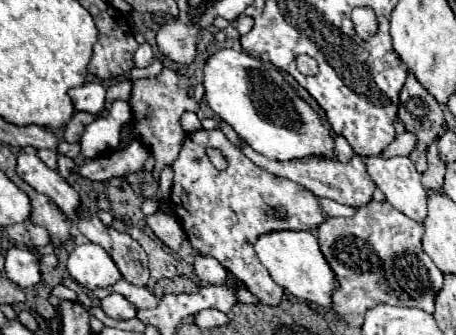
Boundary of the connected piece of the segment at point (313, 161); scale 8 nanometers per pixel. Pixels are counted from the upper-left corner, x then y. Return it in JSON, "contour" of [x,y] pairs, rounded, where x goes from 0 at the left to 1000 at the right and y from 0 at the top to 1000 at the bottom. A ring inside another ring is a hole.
{"contour":[[[533,436],[529,442],[533,460],[559,484],[564,496],[572,496],[577,507],[603,519],[603,525],[621,525],[621,531],[634,531],[660,555],[669,555],[673,567],[682,567],[691,585],[713,585],[713,591],[726,591],[743,609],[757,609],[757,615],[774,615],[774,621],[792,621],[800,609],[814,603],[818,591],[818,567],[822,567],[822,543],[814,537],[809,513],[805,513],[805,490],[792,466],[779,466],[770,484],[752,490],[743,484],[739,472],[664,472],[664,478],[651,478],[651,484],[599,484],[590,472],[581,472],[577,460],[559,454],[550,436]]]}

